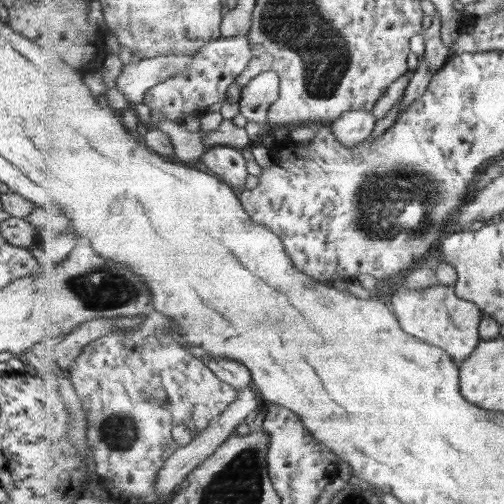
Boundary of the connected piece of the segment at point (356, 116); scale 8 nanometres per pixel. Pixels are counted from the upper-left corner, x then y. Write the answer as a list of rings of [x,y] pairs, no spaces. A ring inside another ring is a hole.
[[[352,110],[331,123],[339,142],[347,148],[355,148],[372,136],[378,121],[373,111]]]

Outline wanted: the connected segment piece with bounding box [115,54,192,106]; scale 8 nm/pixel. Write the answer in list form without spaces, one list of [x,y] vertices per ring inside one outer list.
[[[161,54],[139,62],[130,61],[116,79],[115,87],[118,87],[132,106],[143,103],[148,90],[176,74],[181,74],[191,63],[190,55]]]

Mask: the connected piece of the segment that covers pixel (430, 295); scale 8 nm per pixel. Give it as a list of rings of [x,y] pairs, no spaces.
[[[438,285],[432,288],[409,290],[395,288],[391,291],[391,302],[404,331],[446,350],[457,362],[469,358],[483,340],[480,337],[480,322],[484,312],[480,306],[458,297],[453,285]]]

